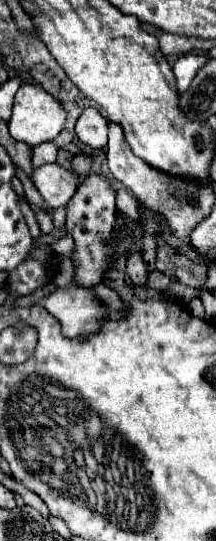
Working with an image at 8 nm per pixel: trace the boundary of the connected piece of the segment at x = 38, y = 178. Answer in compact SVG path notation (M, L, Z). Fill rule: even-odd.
M45 164L33 172L33 184L51 208L65 206L73 198L77 182L79 176L59 164Z

